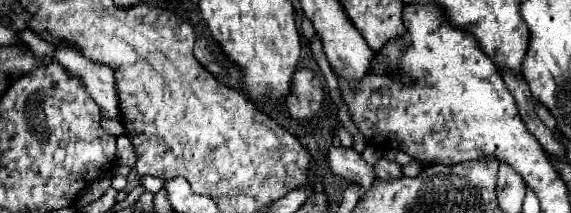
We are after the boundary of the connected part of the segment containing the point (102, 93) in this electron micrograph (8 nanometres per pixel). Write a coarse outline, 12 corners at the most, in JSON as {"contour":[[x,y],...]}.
{"contour":[[58,45],[54,59],[80,77],[102,109],[102,127],[124,135],[116,79],[110,67]]}

